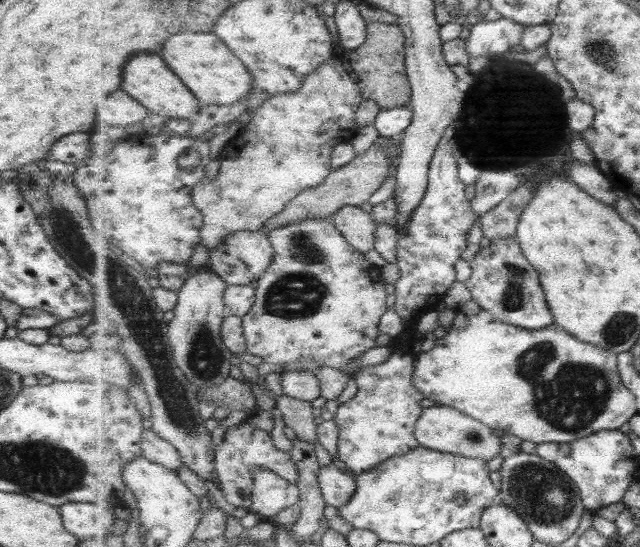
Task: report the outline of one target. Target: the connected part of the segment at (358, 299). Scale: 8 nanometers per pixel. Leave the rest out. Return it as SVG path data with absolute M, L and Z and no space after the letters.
M308 218L267 230L275 256L271 266L258 280L256 302L242 318L247 352L272 365L286 365L297 361L315 361L319 367L350 371L351 378L361 372L353 360L371 348L386 343L379 331L382 317L387 313L387 290L382 267L365 260L363 253L343 236L331 219Z

